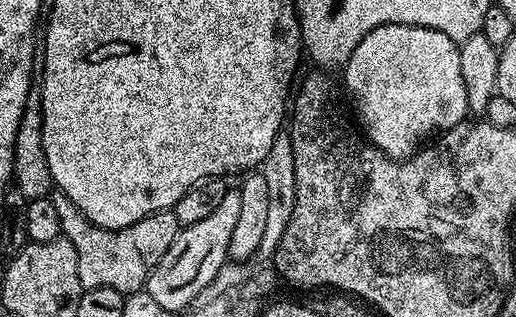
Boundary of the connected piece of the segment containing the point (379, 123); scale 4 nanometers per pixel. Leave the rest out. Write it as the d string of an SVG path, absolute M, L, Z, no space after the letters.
M381 25L361 37L341 74L363 122L361 131L366 142L391 159L411 158L436 133L448 131L468 118L459 44L437 29Z

